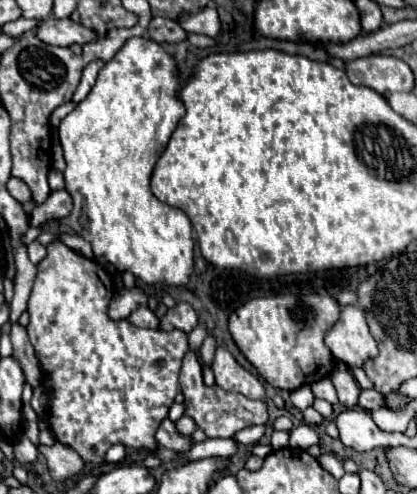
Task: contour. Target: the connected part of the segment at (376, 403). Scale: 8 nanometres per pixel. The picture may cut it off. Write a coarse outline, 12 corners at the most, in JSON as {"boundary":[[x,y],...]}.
{"boundary":[[375,389],[361,391],[357,405],[363,409],[383,407],[383,397]]}

